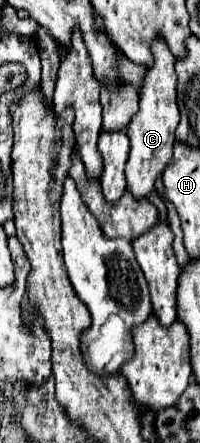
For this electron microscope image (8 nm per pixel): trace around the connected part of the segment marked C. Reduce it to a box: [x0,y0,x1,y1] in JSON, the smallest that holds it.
[125,40,179,200]

